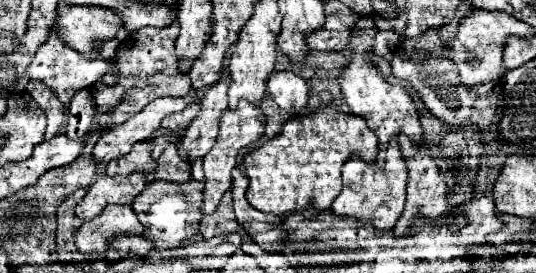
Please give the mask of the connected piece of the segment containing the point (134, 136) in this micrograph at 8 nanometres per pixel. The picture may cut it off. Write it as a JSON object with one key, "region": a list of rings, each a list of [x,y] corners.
{"region":[[[193,88],[187,96],[153,100],[141,112],[133,114],[127,122],[119,124],[115,128],[109,128],[105,134],[99,136],[99,140],[93,148],[95,160],[109,162],[113,158],[125,156],[135,142],[151,138],[159,130],[159,124],[167,114],[181,112],[183,108],[187,108],[187,104],[191,104],[195,100],[197,100],[197,90],[193,90]]]}

